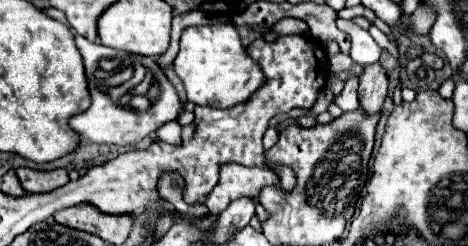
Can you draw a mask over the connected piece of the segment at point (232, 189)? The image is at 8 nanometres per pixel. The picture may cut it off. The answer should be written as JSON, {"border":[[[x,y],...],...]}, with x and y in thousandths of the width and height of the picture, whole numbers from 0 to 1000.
{"border":[[[476,667],[468,740],[438,797],[438,837],[451,870],[472,870],[494,813],[515,797],[549,797],[562,756],[592,748],[592,715],[575,683],[524,683],[519,667]]]}

